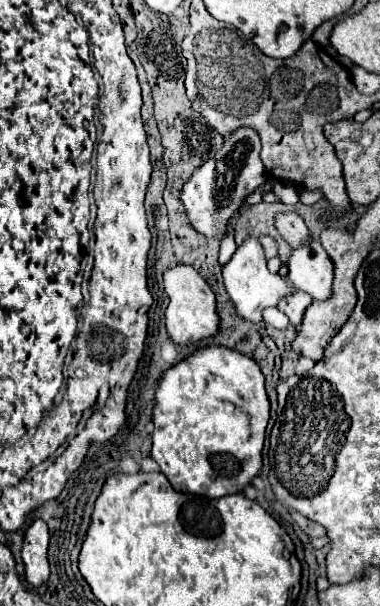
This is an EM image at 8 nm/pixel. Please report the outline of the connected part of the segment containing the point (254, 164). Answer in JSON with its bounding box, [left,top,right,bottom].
[181,128,265,236]

